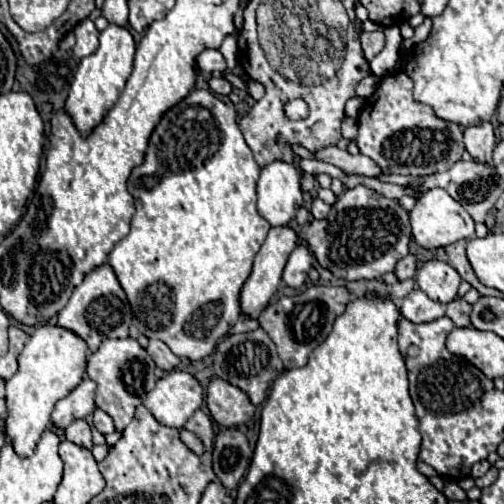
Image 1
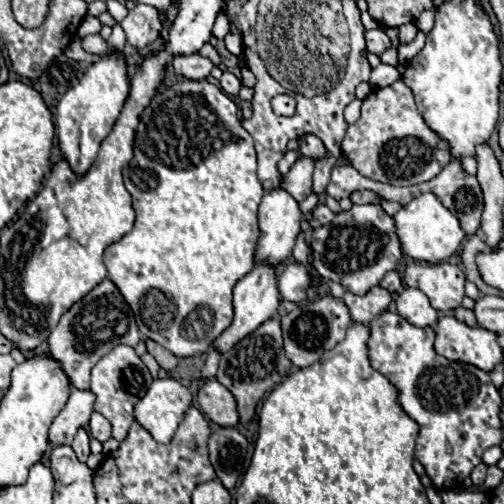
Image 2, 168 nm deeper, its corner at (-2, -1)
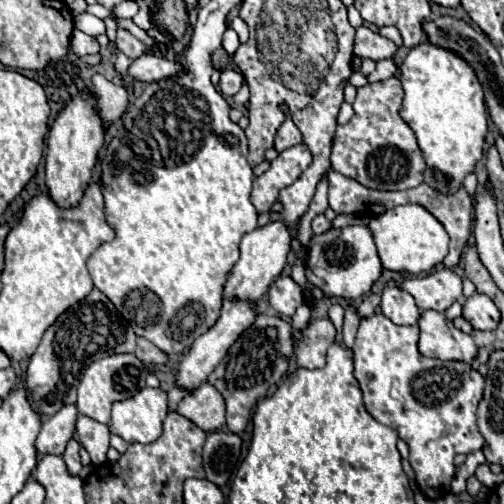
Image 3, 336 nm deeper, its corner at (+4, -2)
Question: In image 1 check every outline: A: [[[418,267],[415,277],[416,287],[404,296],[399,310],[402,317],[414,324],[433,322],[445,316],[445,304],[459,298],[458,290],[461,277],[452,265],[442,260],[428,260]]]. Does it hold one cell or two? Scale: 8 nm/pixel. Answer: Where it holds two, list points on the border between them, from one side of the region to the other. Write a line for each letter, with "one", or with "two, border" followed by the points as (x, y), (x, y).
A: two, border (416, 286), (431, 299), (444, 305)

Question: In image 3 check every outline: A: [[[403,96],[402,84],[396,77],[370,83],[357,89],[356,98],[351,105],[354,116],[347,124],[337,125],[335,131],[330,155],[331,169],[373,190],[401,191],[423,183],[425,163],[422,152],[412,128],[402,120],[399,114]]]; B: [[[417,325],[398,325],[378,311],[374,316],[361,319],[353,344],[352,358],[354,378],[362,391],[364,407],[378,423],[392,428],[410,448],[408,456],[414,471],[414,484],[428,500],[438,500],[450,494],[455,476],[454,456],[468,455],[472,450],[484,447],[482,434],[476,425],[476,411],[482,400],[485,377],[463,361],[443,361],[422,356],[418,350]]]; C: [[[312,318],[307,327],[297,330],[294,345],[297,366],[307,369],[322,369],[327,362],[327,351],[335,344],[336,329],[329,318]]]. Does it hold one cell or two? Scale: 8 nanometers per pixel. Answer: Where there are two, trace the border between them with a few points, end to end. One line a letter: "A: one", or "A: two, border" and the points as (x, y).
A: one
B: one
C: one

